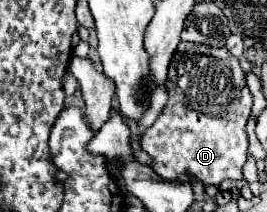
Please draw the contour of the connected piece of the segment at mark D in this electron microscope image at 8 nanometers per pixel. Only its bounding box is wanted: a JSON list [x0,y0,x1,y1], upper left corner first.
[143,43,251,185]

